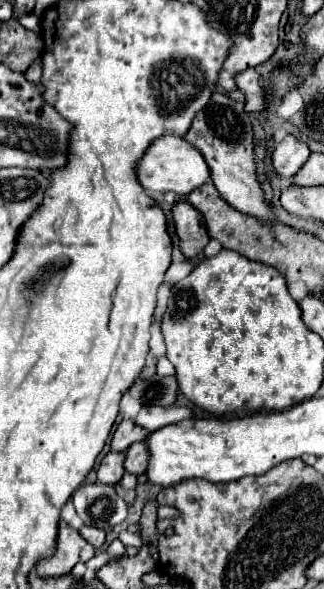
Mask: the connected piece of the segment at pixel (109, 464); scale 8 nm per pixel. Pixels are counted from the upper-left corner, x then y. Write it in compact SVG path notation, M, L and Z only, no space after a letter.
M109 451L101 463L99 463L99 469L97 469L97 481L99 483L109 483L109 485L117 485L125 473L125 467L123 467L123 461L125 461L125 453L115 453L115 451Z

